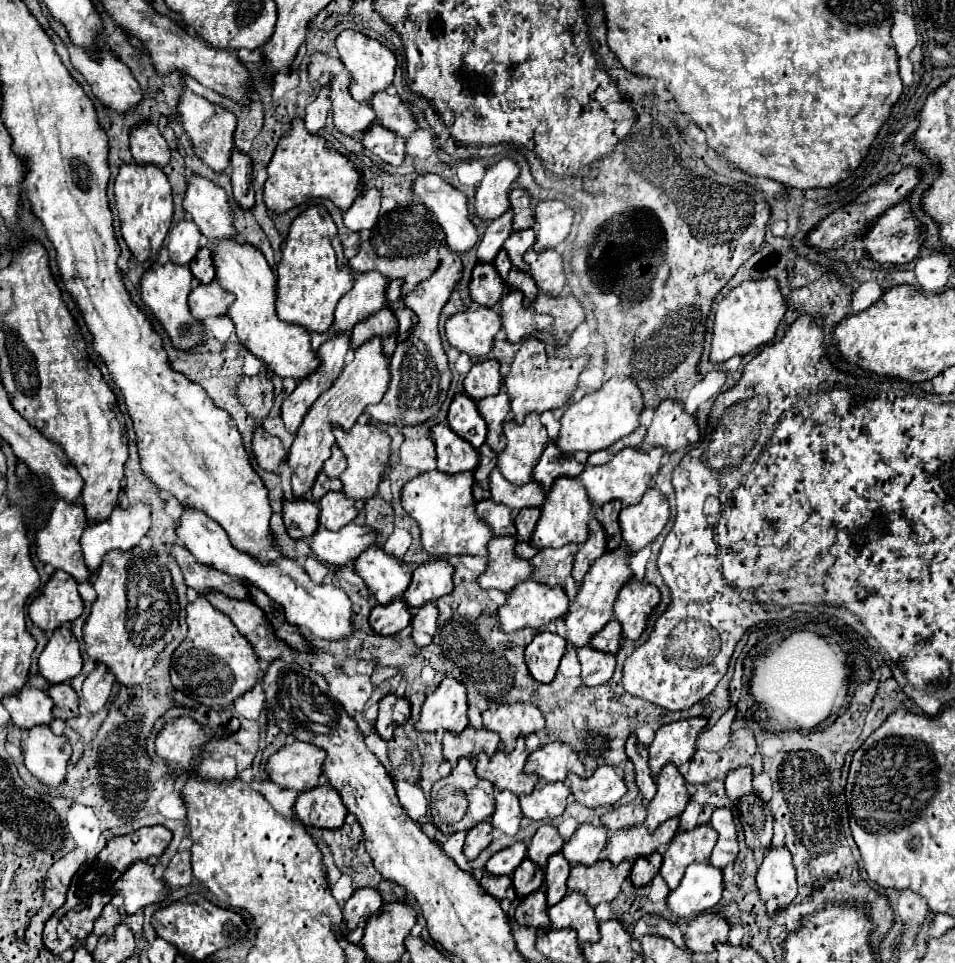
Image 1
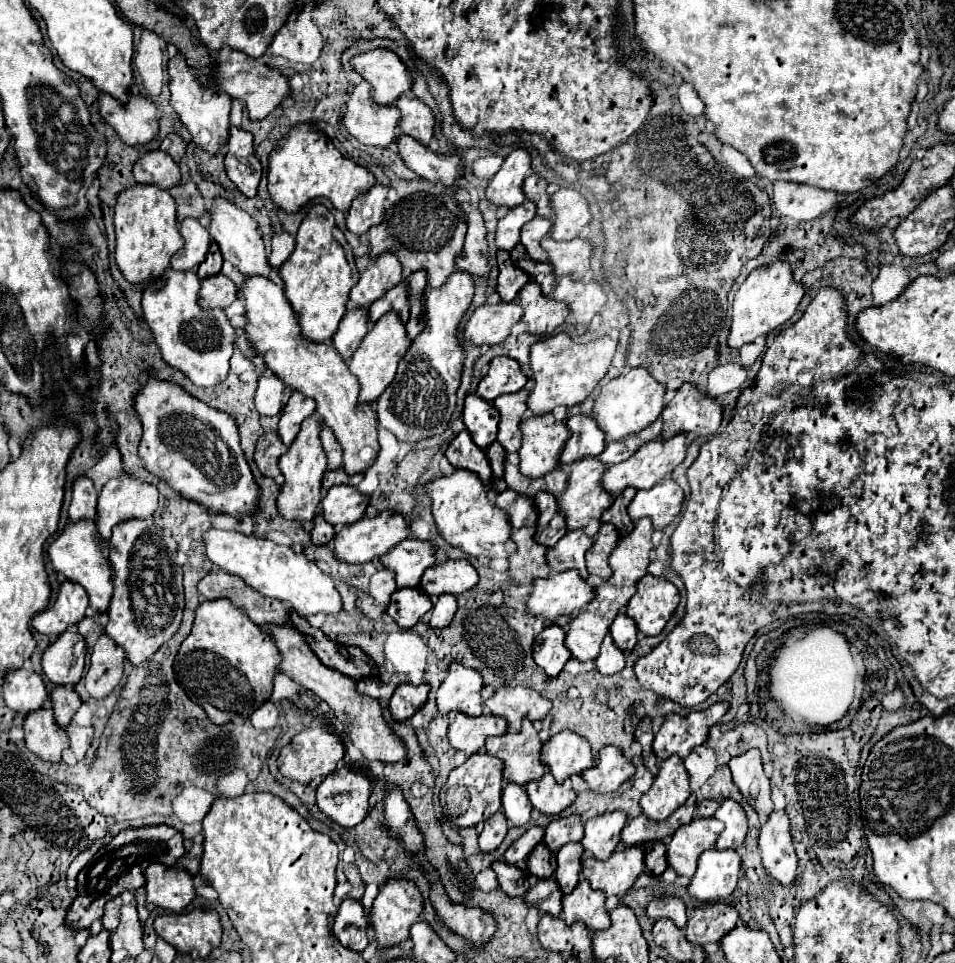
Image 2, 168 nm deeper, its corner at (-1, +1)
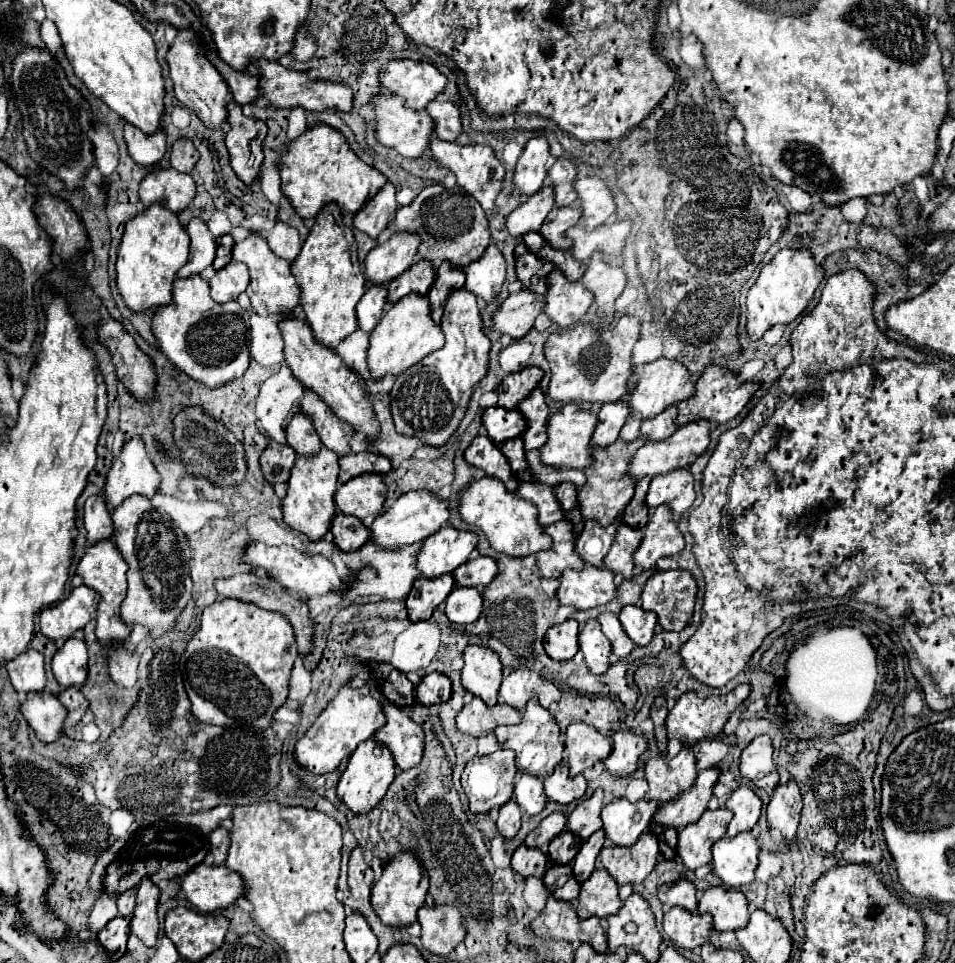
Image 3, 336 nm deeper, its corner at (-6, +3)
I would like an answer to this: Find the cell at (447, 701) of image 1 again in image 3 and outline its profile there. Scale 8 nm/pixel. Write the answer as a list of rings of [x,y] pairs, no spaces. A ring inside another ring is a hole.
[[[468,645],[464,649],[464,661],[462,685],[482,697],[486,705],[496,705],[504,677],[500,655],[486,645]]]

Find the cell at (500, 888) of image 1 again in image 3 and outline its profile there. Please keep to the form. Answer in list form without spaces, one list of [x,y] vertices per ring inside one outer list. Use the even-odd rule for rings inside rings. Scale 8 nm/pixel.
[[[520,845],[512,855],[512,869],[522,877],[530,877],[530,875],[544,877],[546,861],[548,861],[548,855],[544,851]]]

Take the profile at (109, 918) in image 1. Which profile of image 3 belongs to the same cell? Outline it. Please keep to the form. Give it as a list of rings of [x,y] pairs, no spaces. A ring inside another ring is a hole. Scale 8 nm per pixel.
[[[130,889],[130,891],[124,891],[118,899],[118,911],[120,915],[132,915],[136,907],[136,889]]]

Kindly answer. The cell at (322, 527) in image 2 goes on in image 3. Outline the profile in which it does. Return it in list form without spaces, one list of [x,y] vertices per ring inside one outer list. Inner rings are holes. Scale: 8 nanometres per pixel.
[[[336,513],[332,523],[332,535],[336,547],[340,547],[342,551],[356,551],[370,539],[370,531],[362,525],[360,519],[344,513]]]

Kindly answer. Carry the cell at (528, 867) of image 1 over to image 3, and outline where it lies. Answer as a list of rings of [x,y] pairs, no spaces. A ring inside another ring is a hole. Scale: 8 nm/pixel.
[[[562,831],[558,837],[554,837],[554,841],[550,841],[548,855],[554,863],[570,863],[578,853],[580,845],[582,845],[582,839],[578,835],[570,831]]]

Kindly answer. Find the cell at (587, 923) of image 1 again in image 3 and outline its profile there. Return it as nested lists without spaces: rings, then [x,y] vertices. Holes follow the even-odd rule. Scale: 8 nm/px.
[[[596,869],[584,883],[578,897],[576,913],[580,919],[588,917],[608,917],[618,913],[622,901],[618,897],[618,883],[610,877],[606,869]]]

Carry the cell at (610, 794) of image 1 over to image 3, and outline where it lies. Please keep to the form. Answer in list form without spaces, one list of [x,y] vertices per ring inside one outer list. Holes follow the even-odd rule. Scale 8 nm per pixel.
[[[614,731],[612,733],[612,753],[604,759],[604,765],[610,773],[624,777],[632,775],[638,767],[640,755],[646,751],[648,741],[642,735],[636,735],[634,731]]]

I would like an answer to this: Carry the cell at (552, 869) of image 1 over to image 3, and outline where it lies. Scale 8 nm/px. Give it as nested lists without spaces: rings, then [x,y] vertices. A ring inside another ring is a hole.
[[[600,829],[600,831],[596,831],[596,833],[582,845],[582,849],[578,851],[578,857],[574,859],[572,869],[574,869],[574,877],[576,877],[580,883],[586,881],[586,877],[590,877],[590,873],[594,871],[594,863],[596,863],[596,857],[598,857],[604,841],[606,841],[606,833]]]

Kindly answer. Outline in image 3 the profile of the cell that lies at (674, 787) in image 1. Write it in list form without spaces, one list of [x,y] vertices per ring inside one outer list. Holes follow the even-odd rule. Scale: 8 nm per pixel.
[[[684,747],[676,757],[654,757],[646,761],[644,773],[648,781],[648,793],[646,799],[656,799],[660,805],[666,801],[672,801],[682,791],[690,789],[696,779],[696,767],[694,767],[694,753],[690,747]]]

